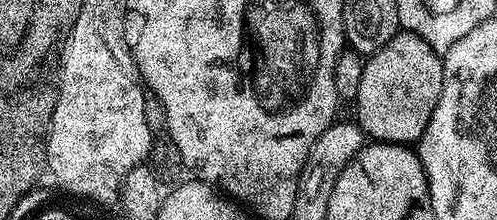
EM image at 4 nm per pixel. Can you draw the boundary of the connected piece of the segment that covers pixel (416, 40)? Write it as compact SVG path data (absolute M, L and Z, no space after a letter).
M399 30L398 35L392 37L388 45L384 45L384 49L366 59L364 74L360 76L360 93L356 100L356 122L371 140L379 143L417 144L436 109L436 101L440 101L441 88L442 55L416 33Z

